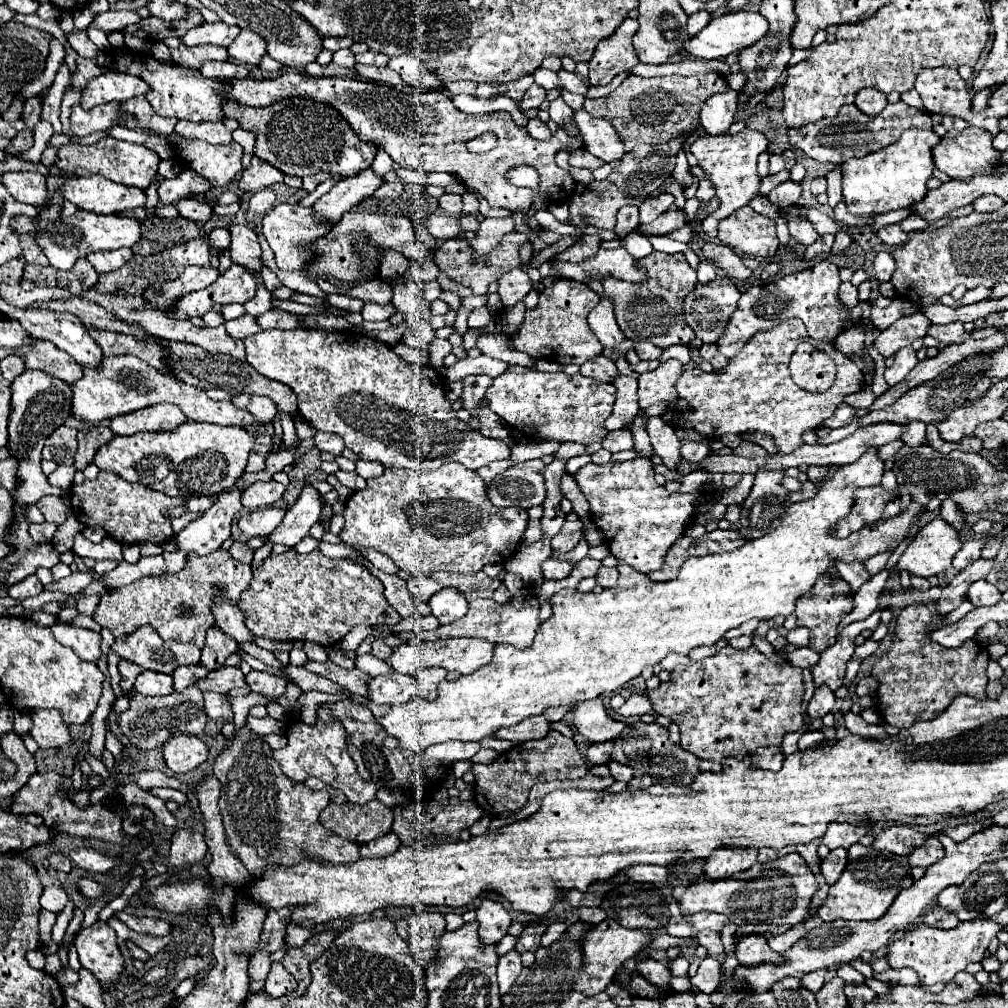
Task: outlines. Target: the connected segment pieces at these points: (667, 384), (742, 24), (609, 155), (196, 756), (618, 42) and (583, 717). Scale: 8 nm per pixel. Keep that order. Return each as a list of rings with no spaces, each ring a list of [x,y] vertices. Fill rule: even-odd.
[[[670,359],[656,371],[642,373],[638,377],[638,405],[646,409],[654,403],[670,403],[676,397],[676,381],[682,375],[682,363]]]
[[[734,11],[726,13],[720,17],[714,17],[696,37],[686,41],[686,47],[682,47],[682,53],[694,55],[700,59],[718,59],[726,57],[732,51],[740,51],[744,47],[754,45],[758,39],[762,39],[768,33],[768,23],[760,13],[750,13],[750,11]]]
[[[582,109],[574,113],[574,121],[578,123],[584,135],[584,145],[592,155],[600,157],[604,163],[624,157],[622,141],[618,139],[614,127],[606,119],[594,119]]]
[[[176,735],[162,745],[162,755],[170,771],[188,773],[208,757],[208,747],[192,735]]]
[[[626,19],[612,37],[598,43],[590,61],[590,85],[608,85],[618,73],[638,65],[632,37],[638,29],[636,19]]]
[[[592,699],[592,701],[582,701],[576,703],[572,709],[574,717],[574,729],[590,739],[592,743],[602,743],[608,739],[616,739],[624,731],[624,723],[614,721],[606,715],[606,709],[602,705],[602,699]]]

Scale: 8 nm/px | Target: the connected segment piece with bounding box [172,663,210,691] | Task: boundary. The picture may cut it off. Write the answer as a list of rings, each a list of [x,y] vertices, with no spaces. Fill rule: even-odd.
[[[200,663],[194,667],[178,667],[172,677],[174,677],[174,691],[182,691],[188,685],[192,685],[194,681],[206,677],[210,671],[206,671],[206,667],[202,667]]]

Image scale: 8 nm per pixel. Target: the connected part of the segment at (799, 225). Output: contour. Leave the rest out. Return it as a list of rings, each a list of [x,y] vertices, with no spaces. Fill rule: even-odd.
[[[806,219],[788,221],[788,229],[790,235],[792,235],[800,245],[808,246],[814,243],[819,237],[813,225]]]

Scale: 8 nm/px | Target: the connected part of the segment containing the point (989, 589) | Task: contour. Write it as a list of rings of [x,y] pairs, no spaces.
[[[984,579],[972,583],[970,589],[968,589],[968,601],[970,601],[974,607],[996,605],[1000,599],[1002,599],[1002,593],[1000,593],[994,585],[990,585],[988,581],[984,581]]]

